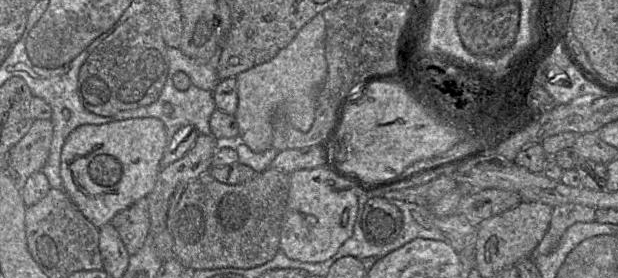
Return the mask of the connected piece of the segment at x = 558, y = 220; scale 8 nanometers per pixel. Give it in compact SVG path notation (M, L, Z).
M573 203L553 207L549 227L530 255L533 261L534 257L551 253L558 246L561 237L571 225L577 222L594 222L595 211L596 209L591 207Z

